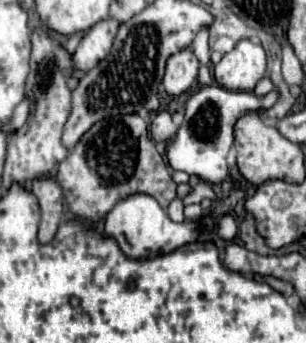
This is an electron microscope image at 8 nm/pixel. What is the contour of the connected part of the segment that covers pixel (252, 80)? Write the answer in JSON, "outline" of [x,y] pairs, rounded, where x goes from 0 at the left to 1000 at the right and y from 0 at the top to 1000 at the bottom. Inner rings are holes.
{"outline":[[[784,117],[771,128],[771,140],[745,157],[732,157],[732,169],[699,192],[699,227],[719,251],[745,257],[745,262],[771,262],[771,268],[817,268],[830,262],[837,239],[850,227],[863,227],[869,216],[869,152],[850,128],[830,128],[824,117]]]}

